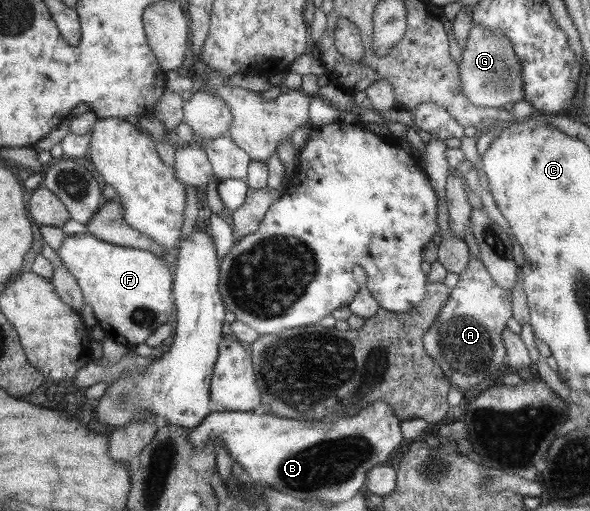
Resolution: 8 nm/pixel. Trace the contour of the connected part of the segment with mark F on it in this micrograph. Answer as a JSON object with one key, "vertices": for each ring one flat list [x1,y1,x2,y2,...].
{"vertices":[[90,233,68,234,57,251,61,265,80,287,105,339,134,348,142,344,158,326,166,324,172,312,172,277,166,264,146,250,113,246]]}

